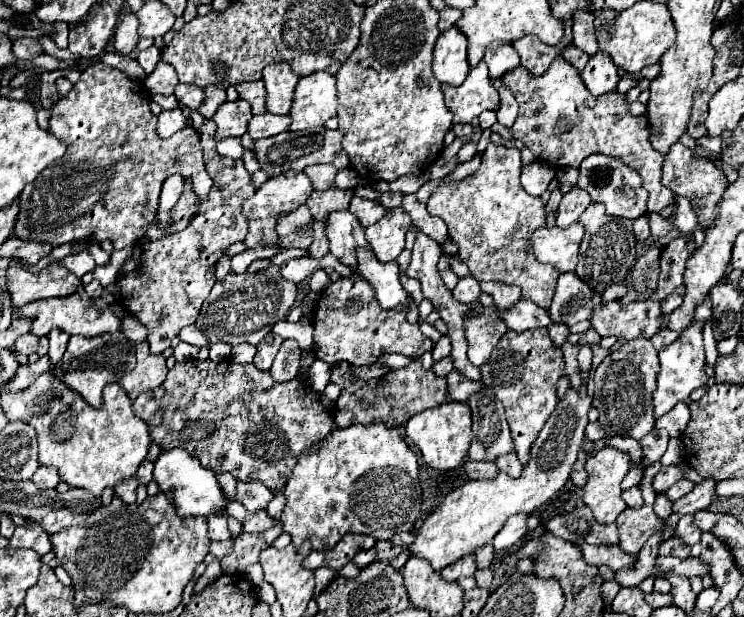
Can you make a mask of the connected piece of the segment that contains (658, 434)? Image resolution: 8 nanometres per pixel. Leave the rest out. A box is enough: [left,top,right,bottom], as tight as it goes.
[640,430,668,464]

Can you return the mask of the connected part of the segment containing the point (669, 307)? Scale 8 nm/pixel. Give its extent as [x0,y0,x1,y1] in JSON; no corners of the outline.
[664,286,684,314]

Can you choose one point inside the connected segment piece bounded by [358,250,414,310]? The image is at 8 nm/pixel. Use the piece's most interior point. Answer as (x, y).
(385, 278)

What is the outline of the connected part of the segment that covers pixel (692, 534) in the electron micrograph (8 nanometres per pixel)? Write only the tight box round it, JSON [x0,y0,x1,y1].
[674,514,700,548]

